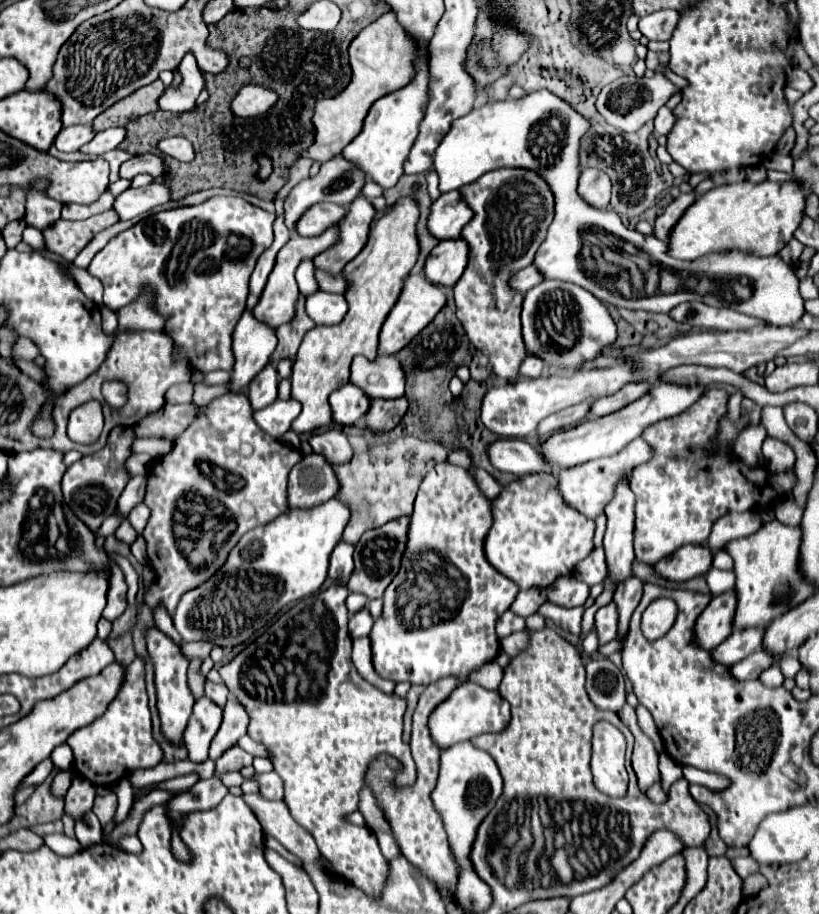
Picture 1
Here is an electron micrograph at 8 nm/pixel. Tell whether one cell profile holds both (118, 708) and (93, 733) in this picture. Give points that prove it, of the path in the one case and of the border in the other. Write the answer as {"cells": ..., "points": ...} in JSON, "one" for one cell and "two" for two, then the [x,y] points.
{"cells":"one","points":[[111,727]]}

